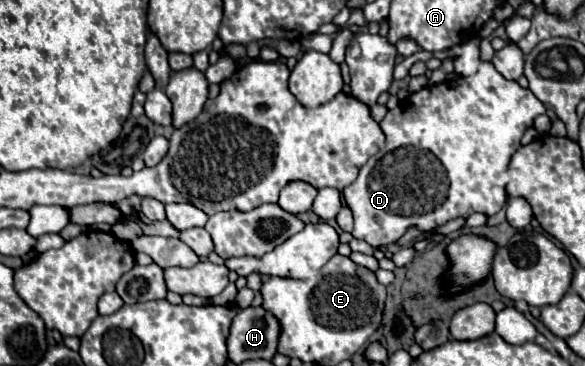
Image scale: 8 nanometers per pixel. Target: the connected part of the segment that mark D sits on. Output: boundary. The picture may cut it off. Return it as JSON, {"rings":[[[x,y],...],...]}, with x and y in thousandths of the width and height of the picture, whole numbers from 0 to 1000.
{"rings":[[[838,169],[807,208],[783,208],[749,235],[728,235],[701,257],[674,301],[663,301],[650,350],[660,366],[660,399],[639,421],[615,464],[612,486],[591,508],[591,563],[605,585],[602,645],[629,661],[639,678],[677,661],[701,617],[718,634],[742,634],[749,617],[776,596],[800,596],[814,585],[814,530],[855,508],[855,574],[862,568],[868,503],[868,437],[889,399],[896,361],[909,344],[920,311],[930,311],[930,284],[906,251],[889,240],[885,224],[865,219]]]}

